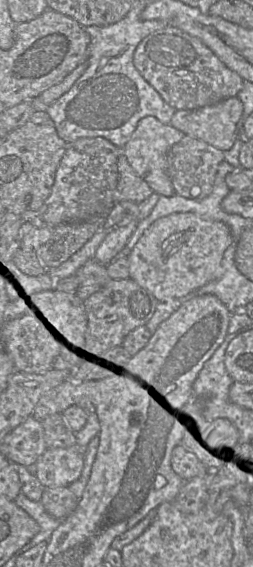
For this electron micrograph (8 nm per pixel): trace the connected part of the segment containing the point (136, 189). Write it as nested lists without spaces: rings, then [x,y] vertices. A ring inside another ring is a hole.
[[[122,152],[118,158],[118,172],[115,203],[120,201],[140,203],[154,192],[147,182],[135,172]]]

